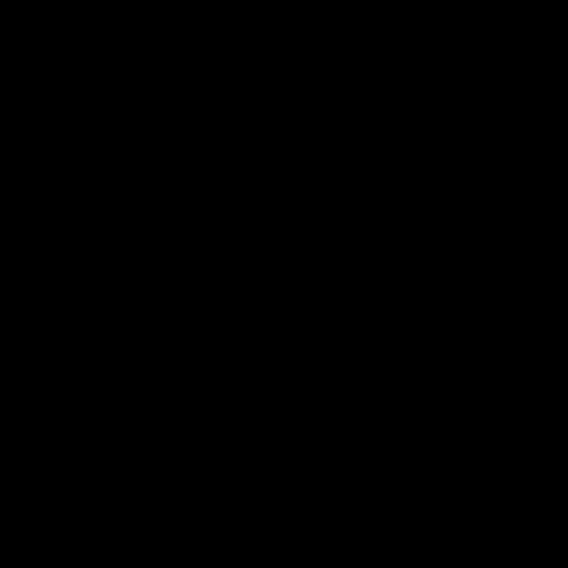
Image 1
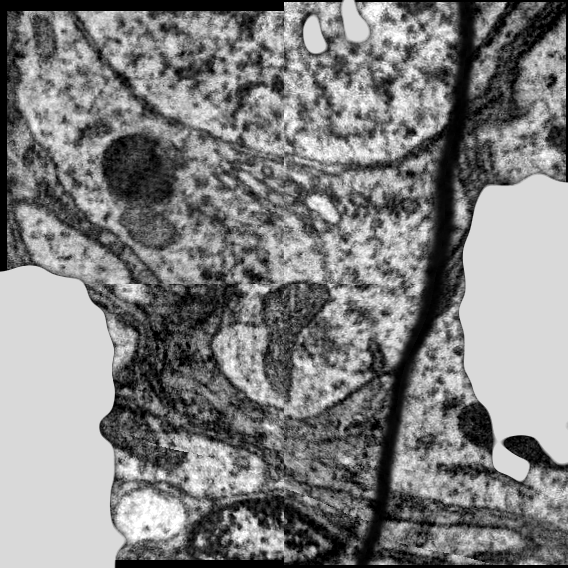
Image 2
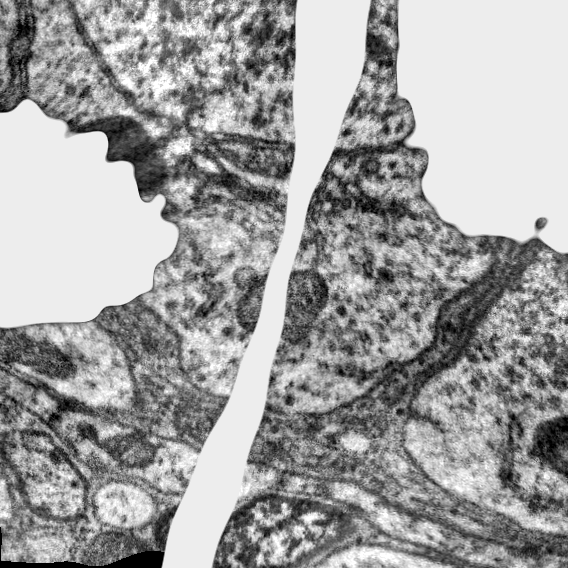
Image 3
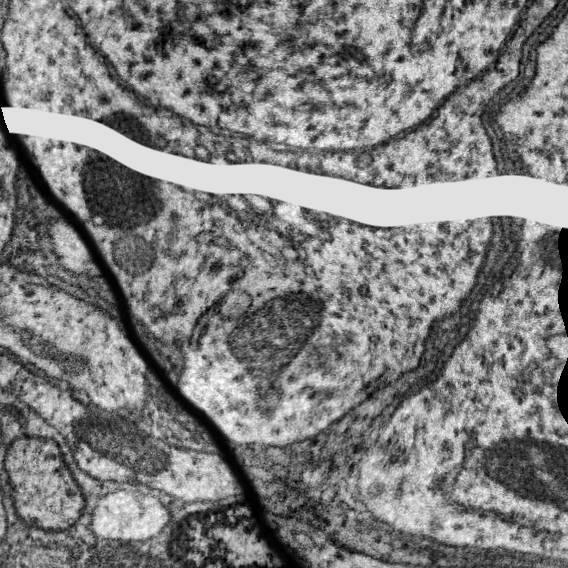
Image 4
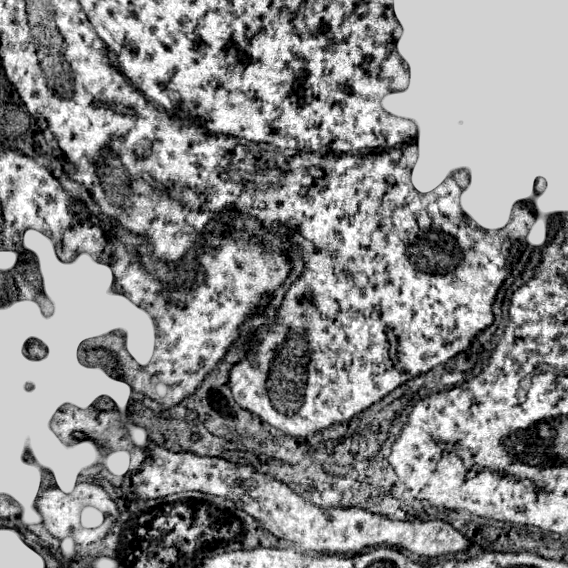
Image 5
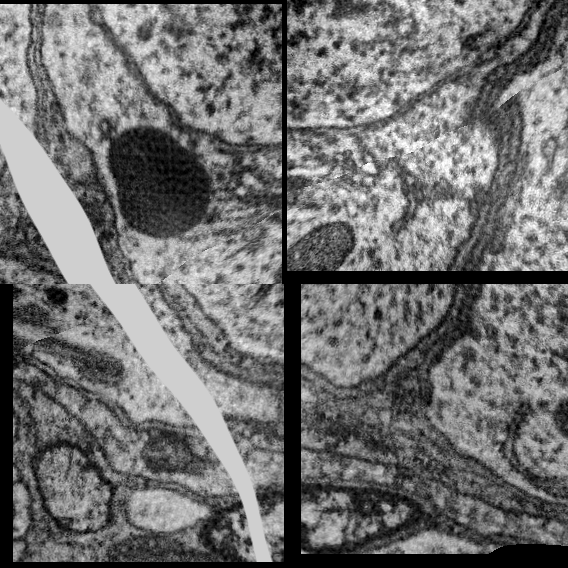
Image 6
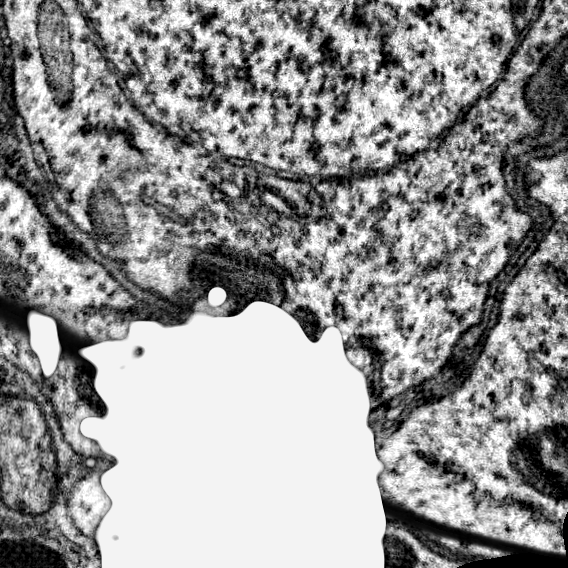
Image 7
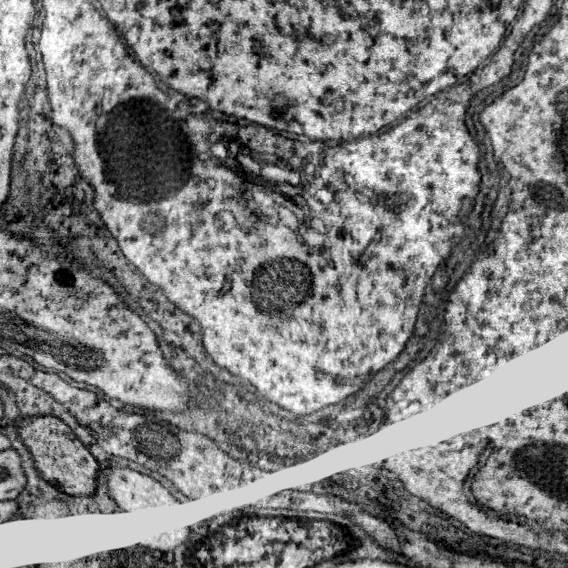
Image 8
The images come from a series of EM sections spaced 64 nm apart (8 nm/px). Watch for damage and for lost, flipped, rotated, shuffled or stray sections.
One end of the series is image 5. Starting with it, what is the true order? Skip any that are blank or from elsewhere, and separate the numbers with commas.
5, 7, 2, 4, 3, 8, 6

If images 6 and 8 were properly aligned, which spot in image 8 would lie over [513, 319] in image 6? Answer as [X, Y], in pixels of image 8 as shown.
[479, 318]

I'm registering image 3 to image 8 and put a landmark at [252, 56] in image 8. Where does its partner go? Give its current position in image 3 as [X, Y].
[227, 71]

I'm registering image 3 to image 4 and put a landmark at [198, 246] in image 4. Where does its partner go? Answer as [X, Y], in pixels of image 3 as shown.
[201, 221]

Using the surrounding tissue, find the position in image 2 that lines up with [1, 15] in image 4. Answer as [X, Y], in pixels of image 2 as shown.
[21, 35]

